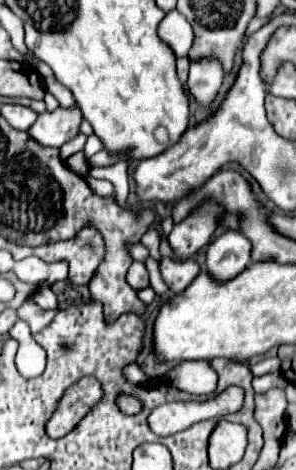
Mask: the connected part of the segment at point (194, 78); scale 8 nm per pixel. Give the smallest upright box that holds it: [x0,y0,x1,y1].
[187,59,223,105]

